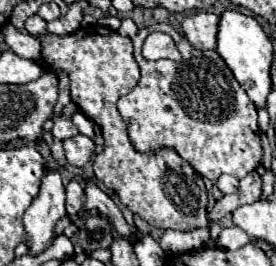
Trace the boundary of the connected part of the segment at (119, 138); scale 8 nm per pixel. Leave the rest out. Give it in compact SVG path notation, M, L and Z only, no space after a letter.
M99 24L83 26L67 36L45 34L37 40L41 44L39 62L53 72L65 72L69 76L69 94L73 104L79 106L83 114L101 128L105 150L93 160L95 178L113 190L123 206L155 228L191 230L207 226L207 190L197 172L193 180L193 166L185 162L173 148L163 146L157 152L143 154L137 152L129 140L127 124L117 110L117 100L129 94L139 82L139 66L133 58L131 40Z

